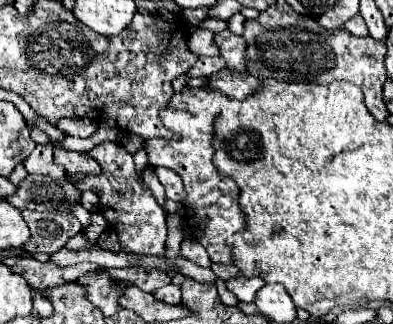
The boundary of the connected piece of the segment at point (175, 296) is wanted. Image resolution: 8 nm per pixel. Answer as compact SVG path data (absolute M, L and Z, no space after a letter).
M169 284L164 286L163 289L157 289L157 291L155 291L155 297L159 297L159 299L165 301L165 303L178 305L181 303L180 286Z

